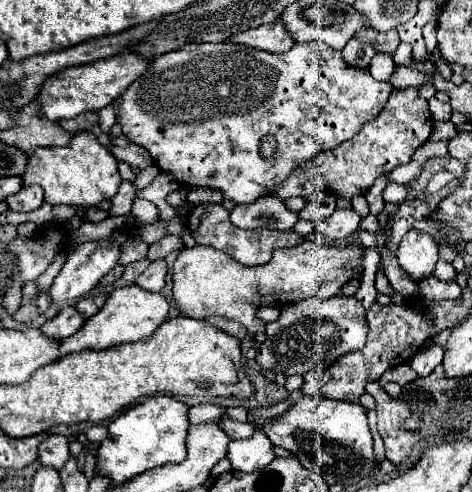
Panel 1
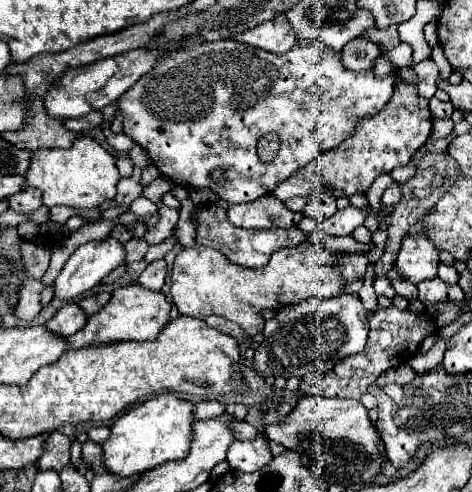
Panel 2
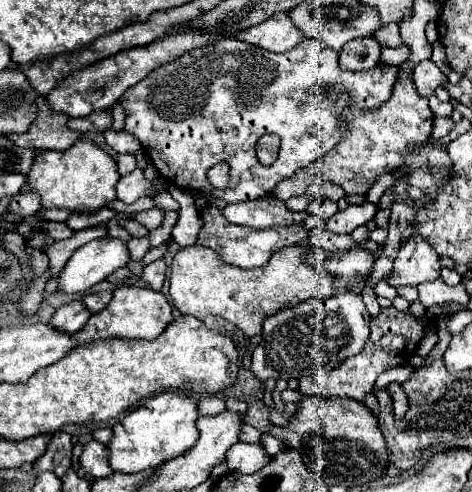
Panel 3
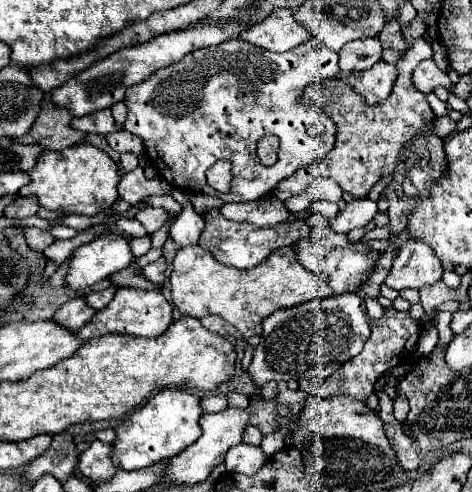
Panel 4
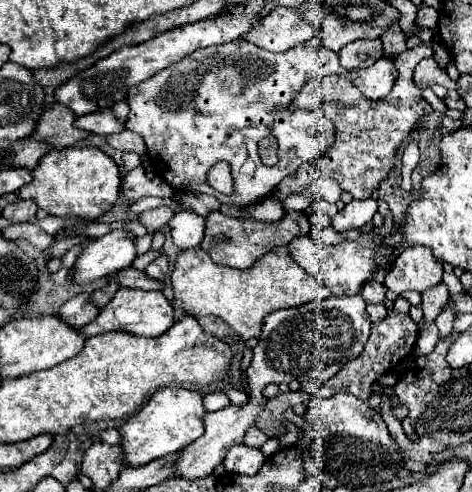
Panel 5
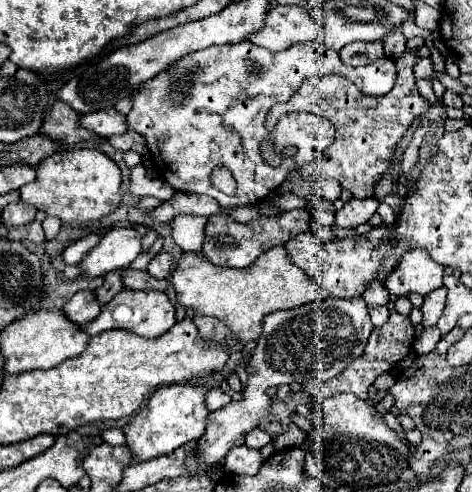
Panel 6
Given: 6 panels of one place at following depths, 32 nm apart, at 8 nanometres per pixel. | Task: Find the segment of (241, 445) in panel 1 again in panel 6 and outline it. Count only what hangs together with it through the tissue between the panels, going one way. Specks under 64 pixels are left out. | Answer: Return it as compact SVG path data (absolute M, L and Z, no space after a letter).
M236 446L232 448L232 452L228 452L228 456L224 458L224 470L230 474L246 474L246 476L254 476L260 466L262 466L262 456L260 450L252 450L248 446Z

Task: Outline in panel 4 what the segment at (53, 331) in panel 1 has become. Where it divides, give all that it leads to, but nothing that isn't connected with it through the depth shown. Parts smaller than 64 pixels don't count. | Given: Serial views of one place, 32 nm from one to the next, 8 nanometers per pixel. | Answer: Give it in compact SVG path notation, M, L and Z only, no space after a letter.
M78 296L78 298L72 298L66 304L62 304L58 308L58 312L54 314L54 320L72 332L78 332L84 324L88 324L92 320L94 314L96 314L96 310L92 306L88 306L86 298Z

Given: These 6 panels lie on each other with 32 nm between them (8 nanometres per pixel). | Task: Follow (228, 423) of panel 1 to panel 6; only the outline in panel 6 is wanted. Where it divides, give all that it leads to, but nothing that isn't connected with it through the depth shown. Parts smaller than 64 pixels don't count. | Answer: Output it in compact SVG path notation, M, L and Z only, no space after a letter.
M254 428L254 430L248 432L248 436L246 436L246 444L248 444L248 448L256 448L256 450L260 450L260 448L264 448L264 446L270 444L270 442L272 442L270 434L266 434L266 432L260 430L260 428Z

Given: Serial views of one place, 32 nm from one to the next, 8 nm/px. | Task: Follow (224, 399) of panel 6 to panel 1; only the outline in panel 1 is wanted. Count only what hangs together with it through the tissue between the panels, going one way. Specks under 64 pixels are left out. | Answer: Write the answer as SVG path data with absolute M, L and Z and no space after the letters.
M196 404L190 408L190 424L220 420L222 416L224 416L224 408L218 404Z

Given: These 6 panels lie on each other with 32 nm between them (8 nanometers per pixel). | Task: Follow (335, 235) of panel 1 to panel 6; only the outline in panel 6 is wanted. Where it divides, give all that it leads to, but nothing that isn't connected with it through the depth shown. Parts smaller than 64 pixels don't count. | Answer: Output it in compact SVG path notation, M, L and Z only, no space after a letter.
M374 196L370 198L352 198L344 204L340 212L336 212L336 226L340 228L354 228L358 224L364 224L370 220L370 216L376 212L378 200Z

